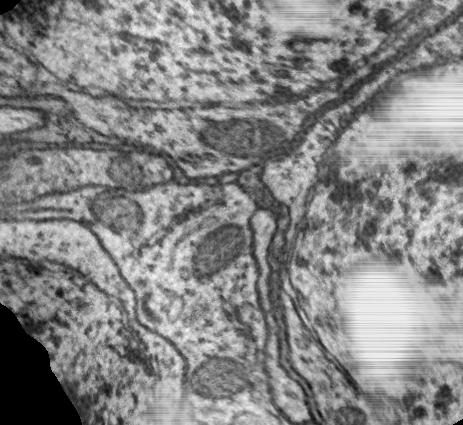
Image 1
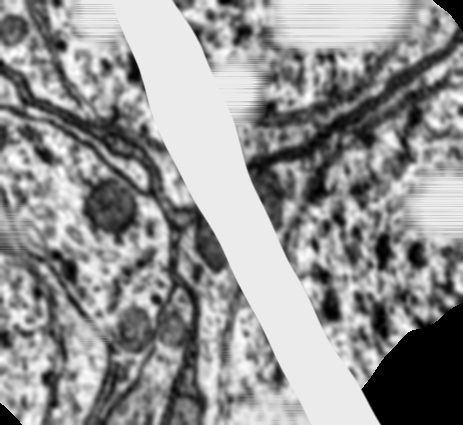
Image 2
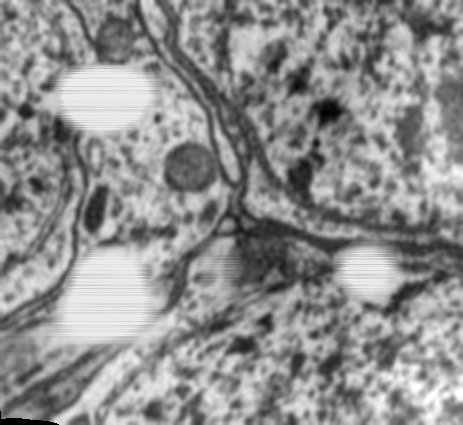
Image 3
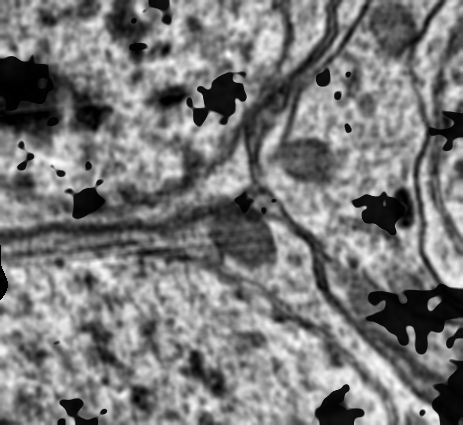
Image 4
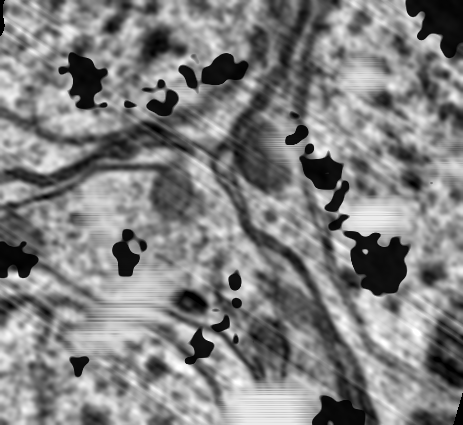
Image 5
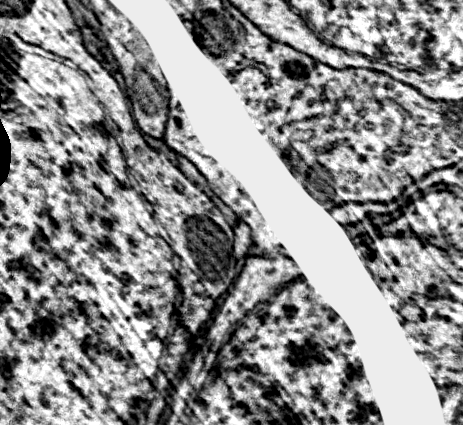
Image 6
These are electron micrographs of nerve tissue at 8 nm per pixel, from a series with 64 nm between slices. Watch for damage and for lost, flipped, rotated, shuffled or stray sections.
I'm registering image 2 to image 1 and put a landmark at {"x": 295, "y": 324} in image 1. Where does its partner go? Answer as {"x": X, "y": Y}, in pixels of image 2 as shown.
{"x": 66, "y": 102}

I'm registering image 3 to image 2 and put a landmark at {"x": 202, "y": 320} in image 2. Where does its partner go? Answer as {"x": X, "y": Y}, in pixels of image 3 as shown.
{"x": 162, "y": 318}

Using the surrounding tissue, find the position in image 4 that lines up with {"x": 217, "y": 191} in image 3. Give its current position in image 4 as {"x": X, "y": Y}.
{"x": 283, "y": 180}

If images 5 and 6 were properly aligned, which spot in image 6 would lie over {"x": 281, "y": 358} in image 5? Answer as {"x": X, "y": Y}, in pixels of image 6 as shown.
{"x": 203, "y": 23}

